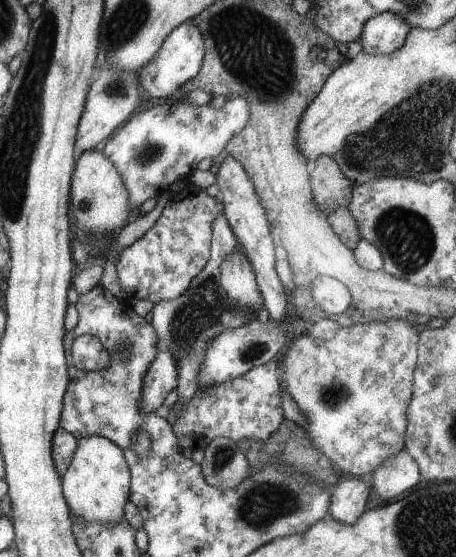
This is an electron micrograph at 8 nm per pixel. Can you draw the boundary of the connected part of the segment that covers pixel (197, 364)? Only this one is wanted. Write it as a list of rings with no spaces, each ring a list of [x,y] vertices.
[[[220,215],[214,221],[211,258],[205,270],[195,278],[195,282],[187,292],[180,297],[156,303],[149,314],[153,326],[156,327],[159,345],[172,352],[176,365],[179,367],[179,384],[176,386],[179,404],[181,401],[184,404],[188,403],[188,400],[191,400],[197,392],[200,386],[200,368],[206,358],[206,350],[221,331],[245,326],[253,319],[261,318],[263,314],[265,318],[270,317],[264,304],[250,313],[247,307],[238,305],[218,285],[221,263],[229,253],[238,249],[239,244],[228,220],[225,215]]]

